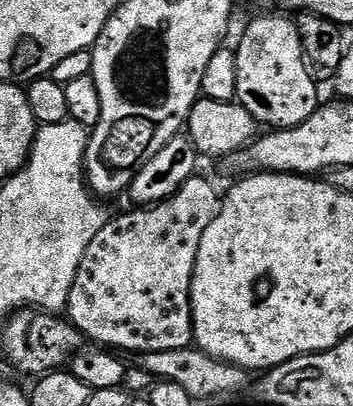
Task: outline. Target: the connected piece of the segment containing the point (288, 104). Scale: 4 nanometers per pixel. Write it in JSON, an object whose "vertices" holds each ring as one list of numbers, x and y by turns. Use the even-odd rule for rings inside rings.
{"vertices":[[280,16,284,17,260,17,250,22,248,30,240,37,240,46,234,49,238,67,236,101,254,115,261,126,273,130,298,127,318,108,318,82,308,70,298,27,291,16]]}

